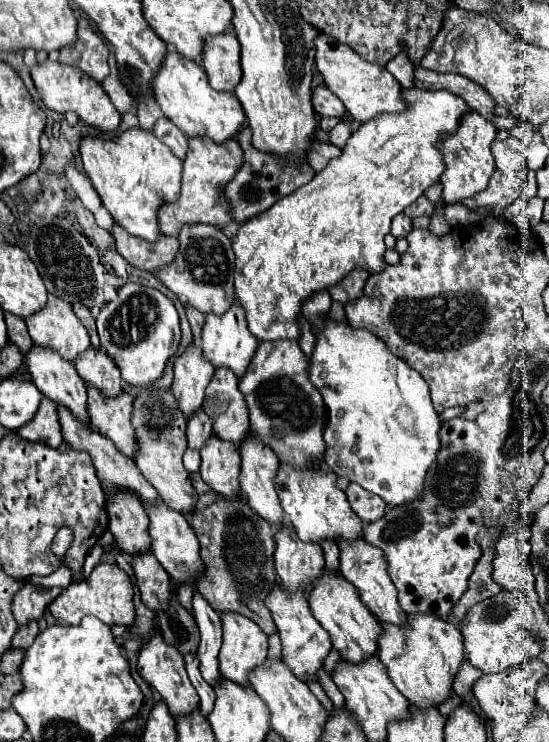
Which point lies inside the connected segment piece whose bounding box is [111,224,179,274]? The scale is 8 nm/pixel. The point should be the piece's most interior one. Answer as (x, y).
(143, 255)

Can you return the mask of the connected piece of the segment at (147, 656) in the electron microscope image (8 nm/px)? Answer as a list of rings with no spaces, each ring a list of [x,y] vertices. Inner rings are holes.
[[[155,632],[153,638],[141,648],[139,652],[139,664],[137,664],[137,672],[139,676],[161,694],[161,700],[167,704],[171,716],[177,720],[181,716],[187,716],[189,712],[193,712],[199,706],[199,696],[195,692],[195,688],[191,686],[187,672],[185,672],[185,660],[183,656],[169,644],[163,642],[161,634]]]

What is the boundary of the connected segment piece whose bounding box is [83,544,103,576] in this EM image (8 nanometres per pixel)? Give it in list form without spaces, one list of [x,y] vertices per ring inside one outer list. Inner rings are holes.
[[[95,544],[93,546],[93,550],[89,552],[89,556],[87,556],[87,560],[85,560],[85,566],[83,566],[83,574],[91,574],[91,570],[99,564],[99,560],[101,560],[101,556],[103,556],[103,548],[99,546],[99,544]]]

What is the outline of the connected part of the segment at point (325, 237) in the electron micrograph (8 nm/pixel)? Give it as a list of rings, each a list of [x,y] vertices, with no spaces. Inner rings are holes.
[[[403,90],[409,102],[409,110],[403,114],[381,114],[375,120],[359,126],[347,140],[343,154],[333,158],[331,164],[315,174],[315,178],[295,190],[293,194],[275,202],[263,214],[247,220],[239,226],[233,238],[235,262],[235,296],[245,310],[249,332],[259,340],[297,340],[301,336],[299,316],[301,304],[319,290],[337,286],[351,270],[367,270],[369,274],[381,274],[387,268],[385,262],[385,234],[391,230],[391,218],[413,204],[425,188],[435,184],[441,176],[443,156],[435,148],[443,134],[451,134],[461,116],[471,108],[467,102],[447,90]]]

